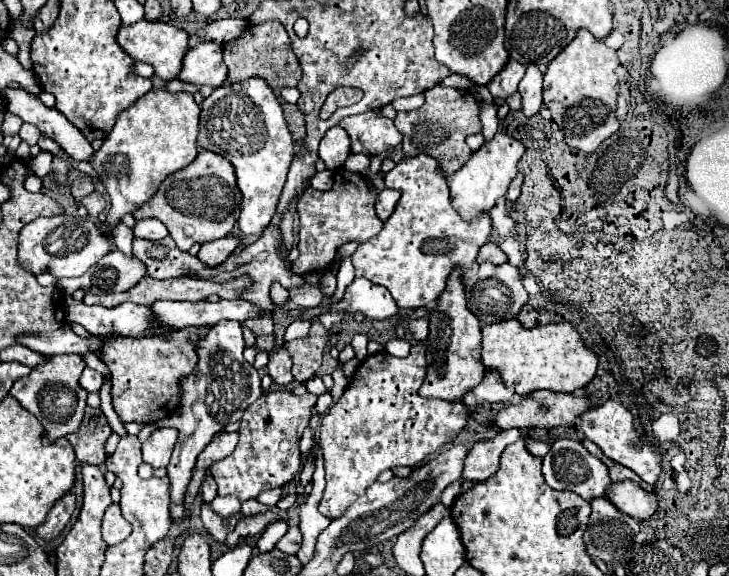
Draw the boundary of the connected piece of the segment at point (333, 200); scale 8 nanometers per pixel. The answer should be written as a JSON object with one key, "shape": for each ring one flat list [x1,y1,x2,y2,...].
{"shape":[[337,169,335,171,335,183,329,191,315,191,309,187,297,205,299,211,299,251,301,255,293,261,295,273,307,273,307,271,323,271,327,269,339,245,347,241,367,241,373,235,377,235,383,227,383,221,377,219,373,209,373,193,367,187,365,177,359,177,357,173]]}

